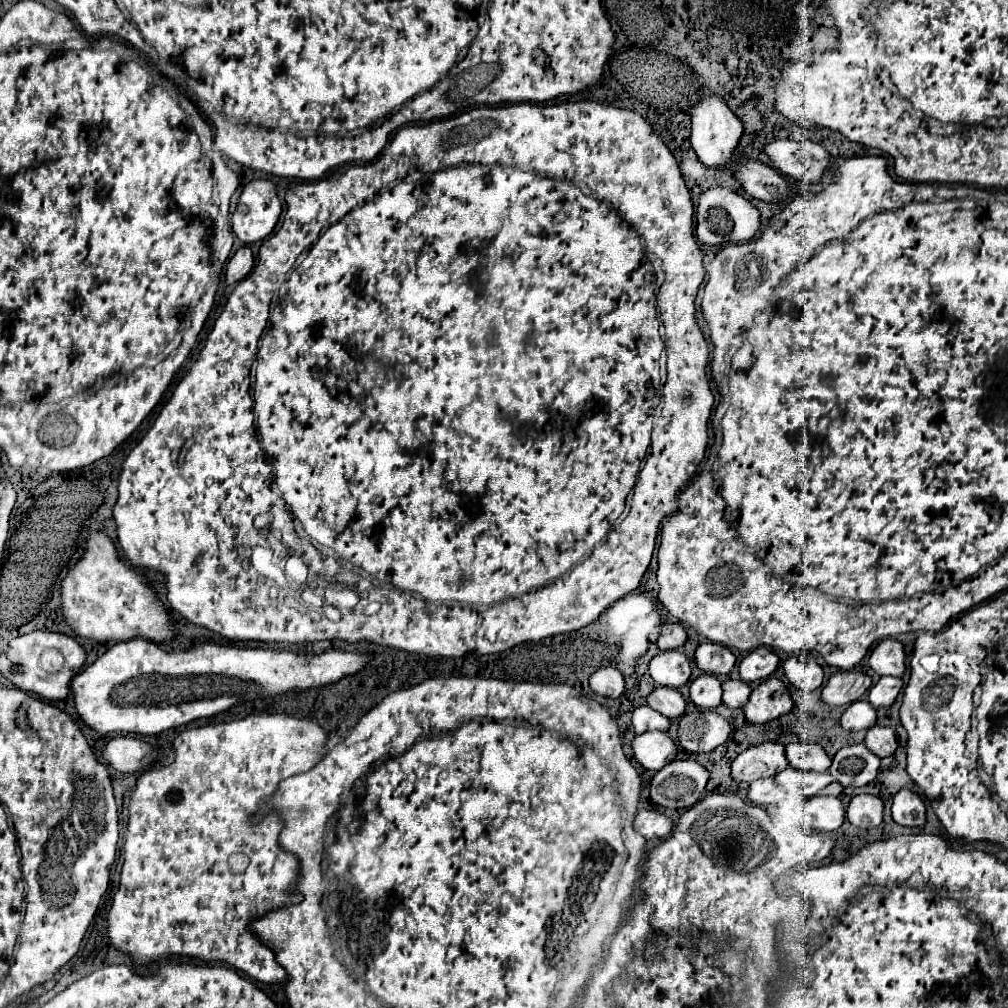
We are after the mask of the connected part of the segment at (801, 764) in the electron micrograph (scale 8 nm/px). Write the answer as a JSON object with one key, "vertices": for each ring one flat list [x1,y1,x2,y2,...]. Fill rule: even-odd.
{"vertices":[[792,742,786,746,786,758,794,768,812,770,812,772,826,772,830,768,830,756,824,752,820,744,808,742]]}

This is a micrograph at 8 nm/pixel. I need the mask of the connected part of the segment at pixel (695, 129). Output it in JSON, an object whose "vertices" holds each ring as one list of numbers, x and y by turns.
{"vertices":[[706,94,700,102,692,104,690,110,690,142,694,152,698,154,700,162,714,168,714,166,728,166,734,162,734,150,742,136,742,122,732,114,726,102,720,96]]}

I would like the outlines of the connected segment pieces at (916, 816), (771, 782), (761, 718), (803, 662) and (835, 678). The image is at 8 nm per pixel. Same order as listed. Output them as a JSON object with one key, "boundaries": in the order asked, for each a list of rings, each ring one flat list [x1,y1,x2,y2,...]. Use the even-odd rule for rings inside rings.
{"boundaries":[[[900,790,894,796,892,818,900,826,922,826,926,822,926,806,918,794]],[[760,778,754,780,750,784,750,792,748,792,750,802,754,802,756,806,768,806,772,802,778,800,778,784,774,778]],[[768,678,750,692,750,698,744,706,744,714,752,724,764,724,776,720,782,714,788,714,792,706,794,702,784,682,778,678]],[[794,654,782,662,786,678,802,692,812,692,822,686,824,670,812,654]],[[850,670,850,672,834,672,822,688,822,702,828,706,848,706,862,698,864,692,872,686,868,674]]]}

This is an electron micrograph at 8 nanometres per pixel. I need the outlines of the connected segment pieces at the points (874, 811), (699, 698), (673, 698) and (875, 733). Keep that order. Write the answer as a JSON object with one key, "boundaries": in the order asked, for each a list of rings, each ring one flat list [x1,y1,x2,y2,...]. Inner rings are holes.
{"boundaries":[[[872,794,854,796,848,804,846,818,858,828,876,828,882,824,884,816,884,802]],[[704,674,690,684,690,700,700,708,716,708,722,704,722,684,716,676]],[[658,686,650,696,648,696,648,706,660,714,664,714,666,718,678,718,684,714,686,702,682,698,682,694,674,688,664,688]],[[872,726,864,738,864,744,870,748,870,752,874,752,878,758,886,758,890,754,894,754,894,750,898,748,896,742,896,734,894,728,882,728,882,726]]]}

